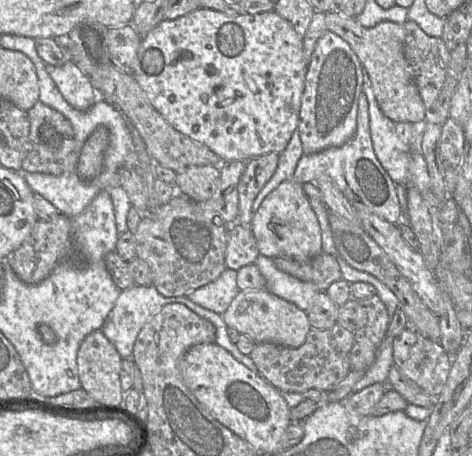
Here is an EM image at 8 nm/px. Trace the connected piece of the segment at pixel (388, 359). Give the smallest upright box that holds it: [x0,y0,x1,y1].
[353,335,394,393]

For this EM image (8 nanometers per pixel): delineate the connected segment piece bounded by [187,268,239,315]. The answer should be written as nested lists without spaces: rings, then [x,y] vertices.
[[[225,269],[220,276],[187,294],[195,304],[222,315],[239,292],[237,271]]]

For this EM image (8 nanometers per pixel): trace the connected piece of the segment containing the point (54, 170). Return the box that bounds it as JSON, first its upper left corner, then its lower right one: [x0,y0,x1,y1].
[21,101,80,175]

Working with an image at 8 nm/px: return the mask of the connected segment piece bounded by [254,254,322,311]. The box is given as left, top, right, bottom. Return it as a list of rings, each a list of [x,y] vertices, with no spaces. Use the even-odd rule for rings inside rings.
[[[258,255],[254,264],[265,279],[265,289],[271,294],[293,303],[302,311],[312,304],[312,299],[318,292],[318,287],[310,282],[300,281],[278,270],[272,258]]]

